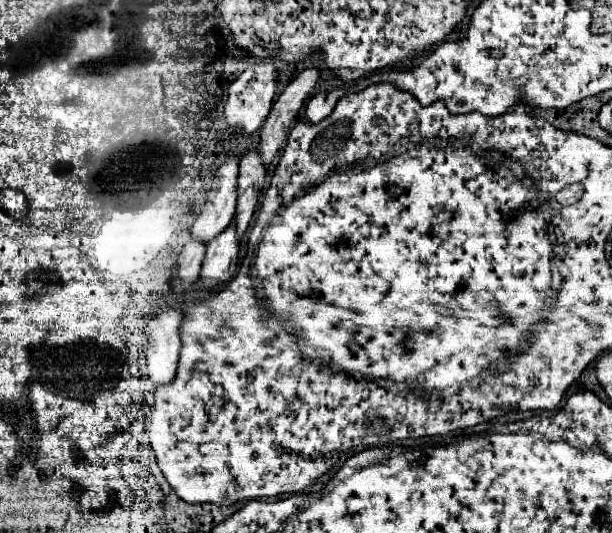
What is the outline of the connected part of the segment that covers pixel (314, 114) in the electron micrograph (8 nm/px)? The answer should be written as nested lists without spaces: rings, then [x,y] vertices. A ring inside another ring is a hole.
[[[337,88],[331,90],[331,92],[319,92],[306,104],[306,119],[314,124],[319,123],[325,116],[331,114],[331,104],[329,102],[337,102],[345,94],[347,94],[345,90],[337,90]]]

